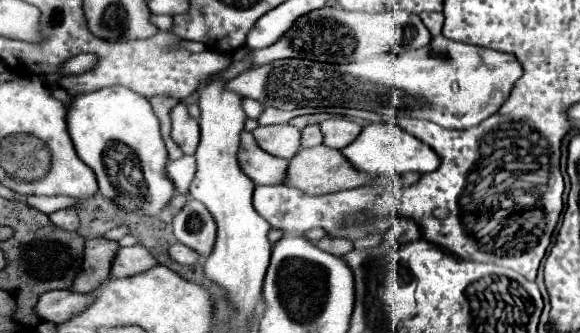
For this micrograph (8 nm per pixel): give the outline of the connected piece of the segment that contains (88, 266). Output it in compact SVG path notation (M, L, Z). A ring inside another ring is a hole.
M104 238L86 240L82 270L78 272L78 276L74 278L74 282L68 290L78 292L78 294L92 292L104 278L108 278L110 264L112 264L116 250L118 250L116 242L110 242Z

